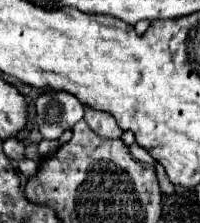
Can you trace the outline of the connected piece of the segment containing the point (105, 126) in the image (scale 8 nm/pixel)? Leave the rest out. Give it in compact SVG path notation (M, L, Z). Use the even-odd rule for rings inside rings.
M85 106L85 122L93 132L97 132L101 138L121 138L123 130L117 126L115 118L103 110L95 110L91 106Z

